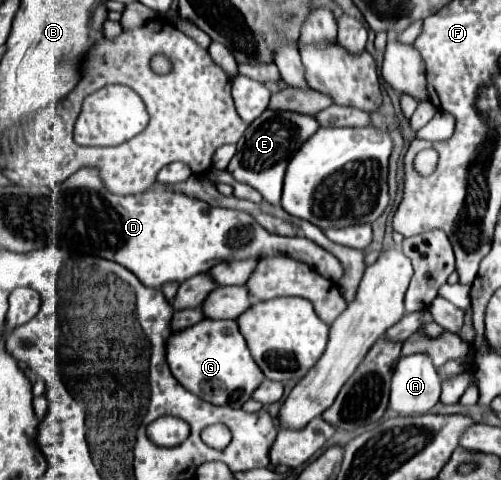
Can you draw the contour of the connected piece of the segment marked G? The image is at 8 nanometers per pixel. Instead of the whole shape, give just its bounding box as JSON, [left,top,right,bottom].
[167,318,265,408]

